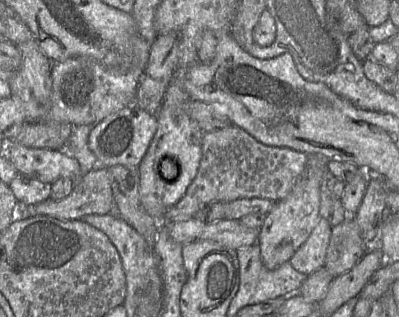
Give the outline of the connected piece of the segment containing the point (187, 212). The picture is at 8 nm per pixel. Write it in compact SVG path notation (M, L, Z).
M236 126L204 132L197 174L184 196L167 210L165 219L167 222L188 220L211 203L253 198L277 202L291 192L305 169L307 158L303 152L265 145Z

